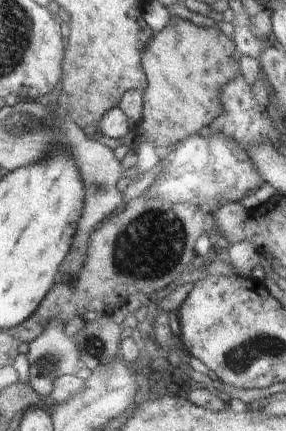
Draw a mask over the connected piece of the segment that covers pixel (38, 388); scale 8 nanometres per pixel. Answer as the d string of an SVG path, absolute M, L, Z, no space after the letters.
M53 316L47 322L45 330L29 344L29 352L26 354L29 362L29 384L43 398L51 396L53 384L57 378L64 375L76 375L81 368L79 350L74 336L68 336L65 330L65 322L59 316Z

